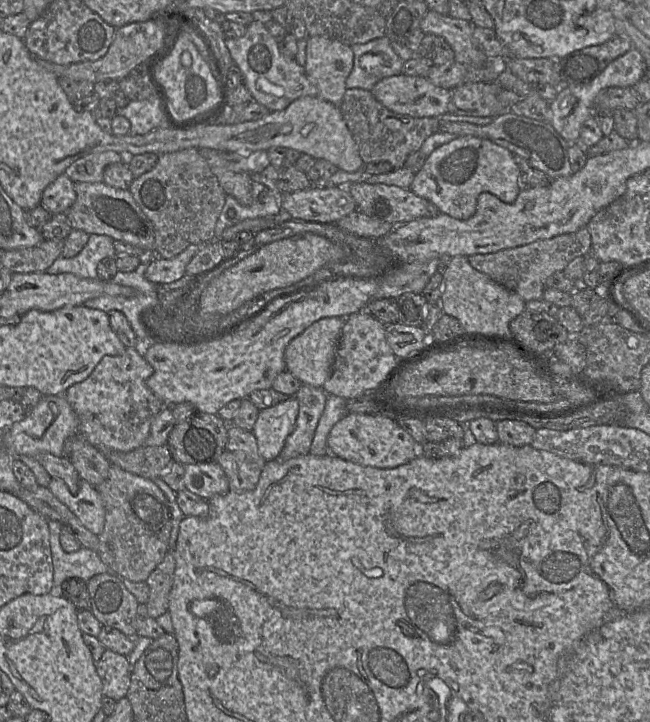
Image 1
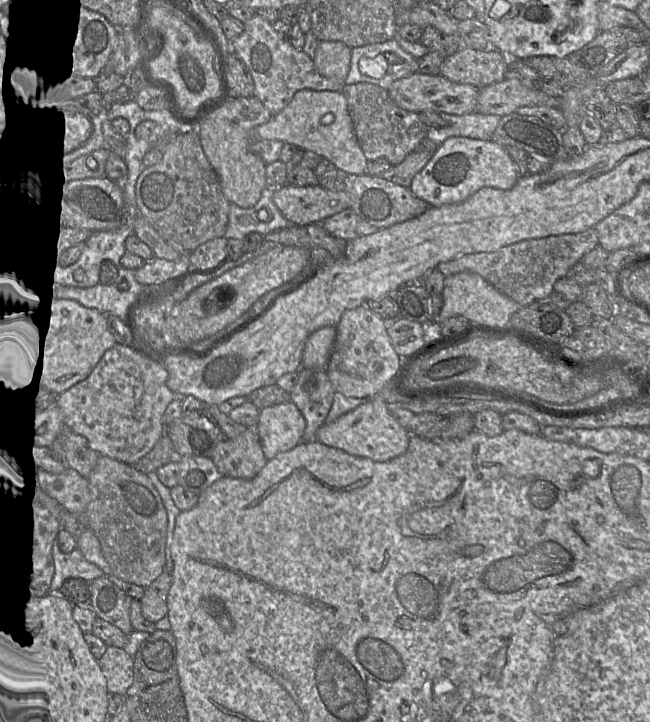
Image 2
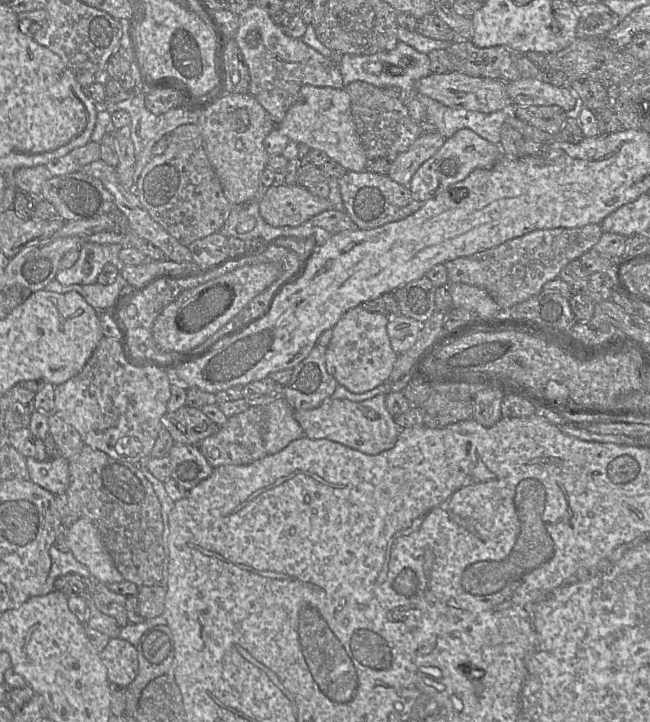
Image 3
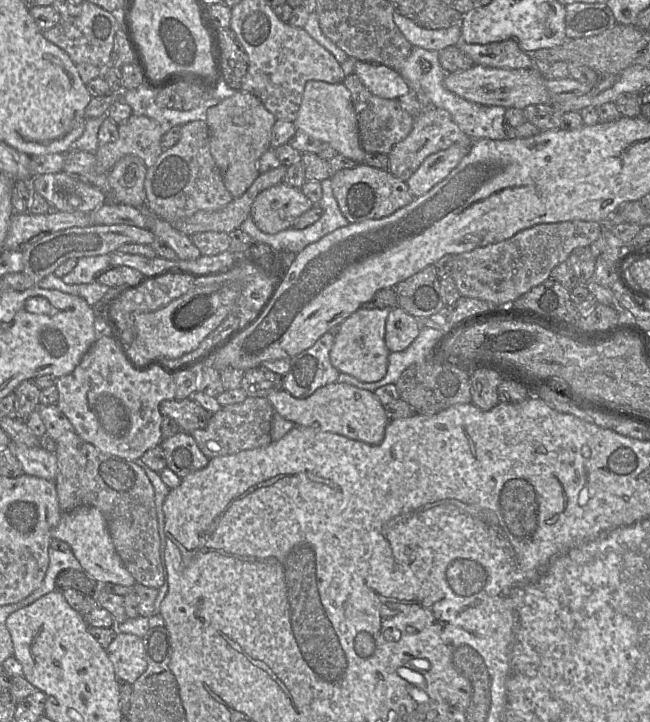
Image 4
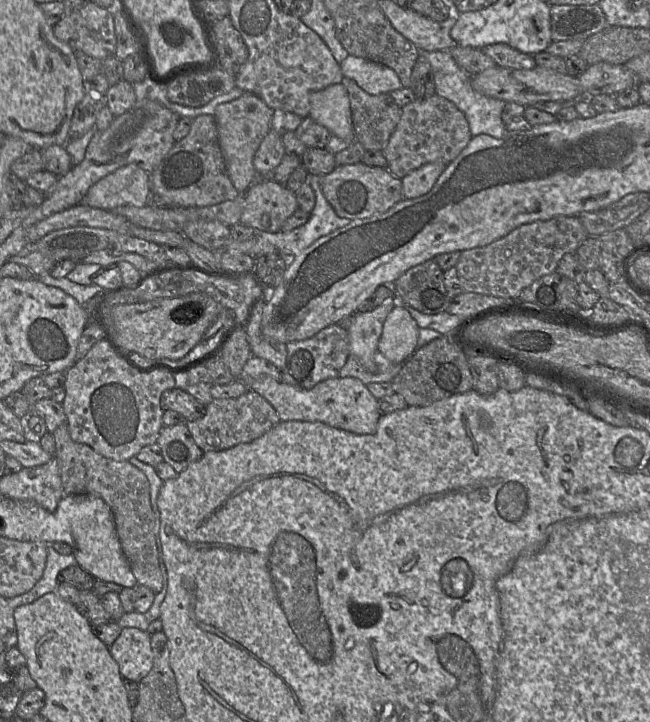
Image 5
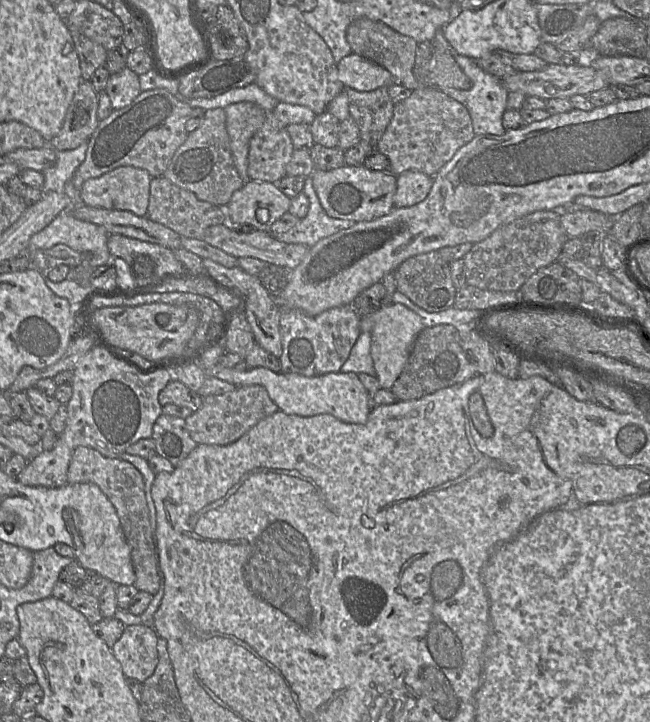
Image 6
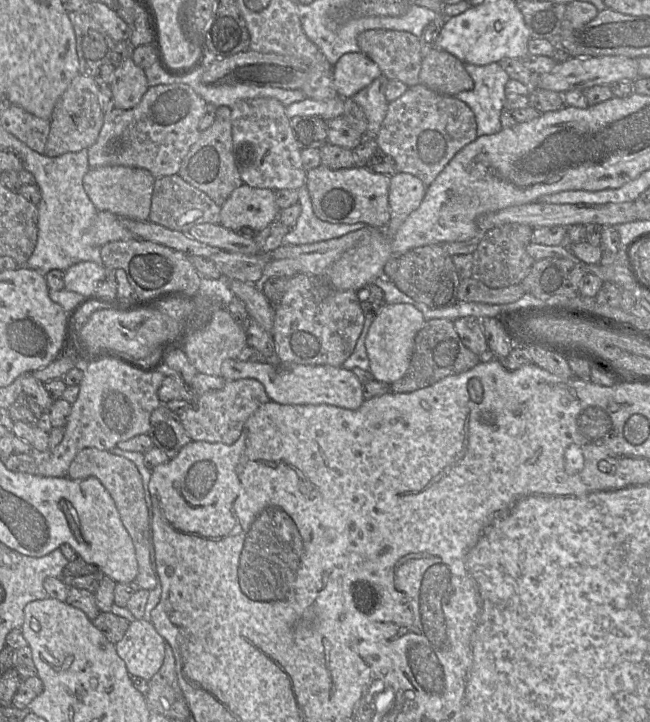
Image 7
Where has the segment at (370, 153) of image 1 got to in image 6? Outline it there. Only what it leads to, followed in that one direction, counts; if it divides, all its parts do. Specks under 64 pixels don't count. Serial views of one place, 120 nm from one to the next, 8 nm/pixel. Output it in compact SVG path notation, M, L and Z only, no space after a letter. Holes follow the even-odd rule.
M344 87L347 94L349 114L357 124L360 138L375 149L387 129L394 110L387 87L380 87L368 92L360 92Z

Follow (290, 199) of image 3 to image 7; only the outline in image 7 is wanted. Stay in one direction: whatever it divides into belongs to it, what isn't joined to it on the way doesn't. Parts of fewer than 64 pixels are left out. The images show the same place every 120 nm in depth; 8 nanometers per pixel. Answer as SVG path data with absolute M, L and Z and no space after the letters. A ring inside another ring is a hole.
M243 183L221 206L220 224L234 231L248 226L259 232L278 218L280 210L274 190Z

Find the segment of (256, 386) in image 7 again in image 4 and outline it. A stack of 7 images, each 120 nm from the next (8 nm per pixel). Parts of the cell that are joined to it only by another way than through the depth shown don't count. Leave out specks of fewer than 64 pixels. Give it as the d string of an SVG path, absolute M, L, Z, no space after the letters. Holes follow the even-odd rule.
M247 397L243 402L222 406L213 413L208 425L194 430L192 437L198 447L209 459L236 454L240 451L261 448L272 442L271 425L274 409L263 397Z

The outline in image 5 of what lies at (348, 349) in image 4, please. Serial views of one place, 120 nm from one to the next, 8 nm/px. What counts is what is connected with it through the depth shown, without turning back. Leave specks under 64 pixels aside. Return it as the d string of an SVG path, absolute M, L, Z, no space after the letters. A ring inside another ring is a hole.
M394 283L383 284L393 291L393 297L372 311L355 312L339 324L345 327L349 336L350 355L355 357L361 366L370 373L377 373L374 361L383 323L390 311L397 305L394 296Z

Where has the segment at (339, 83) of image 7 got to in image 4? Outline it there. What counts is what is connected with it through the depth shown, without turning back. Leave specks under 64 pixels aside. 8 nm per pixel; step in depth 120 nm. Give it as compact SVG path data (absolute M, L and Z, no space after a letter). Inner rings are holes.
M357 60L354 74L375 96L388 100L398 100L410 92L402 76L387 66Z

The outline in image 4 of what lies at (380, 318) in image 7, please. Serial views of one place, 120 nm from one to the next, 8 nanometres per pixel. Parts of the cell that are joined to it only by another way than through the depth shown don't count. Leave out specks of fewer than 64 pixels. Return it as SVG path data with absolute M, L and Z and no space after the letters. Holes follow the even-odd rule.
M397 306L390 310L386 320L385 344L390 352L401 352L412 344L419 331L415 317Z

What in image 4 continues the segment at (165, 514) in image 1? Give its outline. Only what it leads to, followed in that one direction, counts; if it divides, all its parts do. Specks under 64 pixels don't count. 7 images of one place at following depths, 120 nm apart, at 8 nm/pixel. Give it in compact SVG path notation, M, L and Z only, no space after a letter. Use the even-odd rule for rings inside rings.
M74 431L66 432L56 441L58 473L55 479L59 508L69 512L81 506L93 506L103 514L115 550L135 581L146 587L159 589L164 583L165 559L160 559L160 538L155 505L154 486L145 472L133 461L103 454L83 441Z

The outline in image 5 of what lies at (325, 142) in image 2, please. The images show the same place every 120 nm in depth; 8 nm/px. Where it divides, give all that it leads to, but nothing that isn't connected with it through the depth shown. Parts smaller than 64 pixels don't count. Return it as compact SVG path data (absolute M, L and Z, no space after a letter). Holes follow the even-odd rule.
M333 84L311 93L309 117L345 141L354 142L350 100L344 85Z

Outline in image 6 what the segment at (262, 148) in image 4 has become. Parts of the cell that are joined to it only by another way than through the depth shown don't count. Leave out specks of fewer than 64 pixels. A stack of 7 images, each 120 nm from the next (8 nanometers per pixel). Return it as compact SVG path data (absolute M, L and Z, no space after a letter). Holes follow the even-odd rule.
M237 102L224 108L226 129L235 168L246 182L248 178L248 152L251 138L263 126L266 111L252 102Z

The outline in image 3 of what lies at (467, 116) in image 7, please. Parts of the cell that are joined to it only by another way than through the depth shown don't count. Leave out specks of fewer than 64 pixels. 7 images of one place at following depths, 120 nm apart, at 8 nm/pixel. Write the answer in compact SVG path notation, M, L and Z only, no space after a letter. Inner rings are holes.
M435 131L422 132L413 144L391 163L387 175L398 184L409 188L409 183L419 167L435 155L446 140Z

